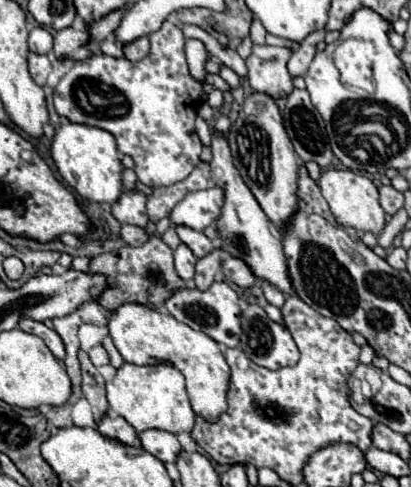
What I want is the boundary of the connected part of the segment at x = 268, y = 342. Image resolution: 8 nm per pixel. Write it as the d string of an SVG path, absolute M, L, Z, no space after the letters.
M249 303L241 313L241 349L267 369L281 369L299 361L299 349L285 325L269 319L265 309Z

